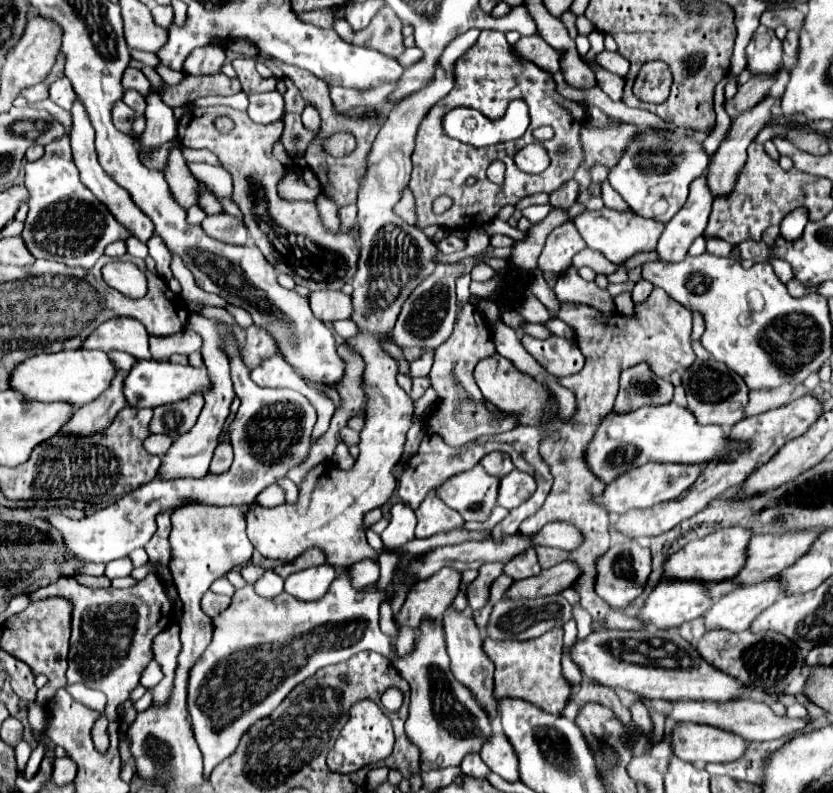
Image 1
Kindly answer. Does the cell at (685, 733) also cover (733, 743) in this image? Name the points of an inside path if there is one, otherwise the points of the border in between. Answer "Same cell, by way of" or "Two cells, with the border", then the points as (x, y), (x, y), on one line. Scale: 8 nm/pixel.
Same cell, by way of (726, 746)

